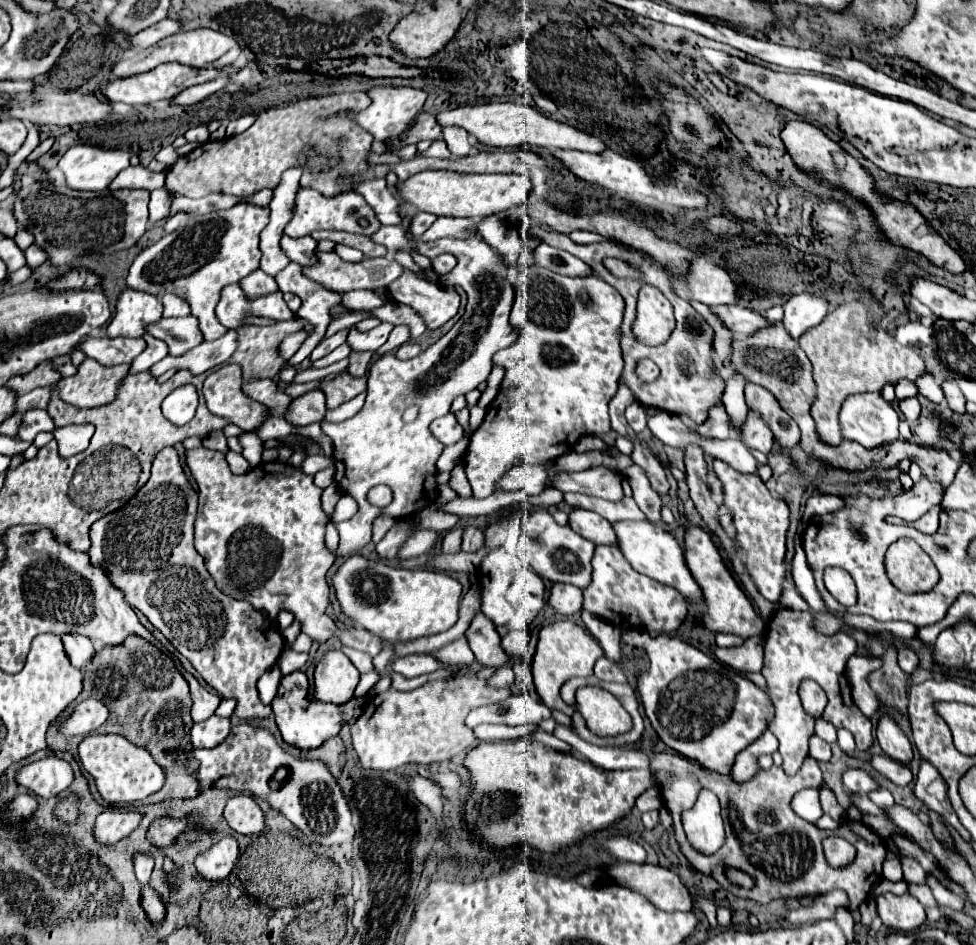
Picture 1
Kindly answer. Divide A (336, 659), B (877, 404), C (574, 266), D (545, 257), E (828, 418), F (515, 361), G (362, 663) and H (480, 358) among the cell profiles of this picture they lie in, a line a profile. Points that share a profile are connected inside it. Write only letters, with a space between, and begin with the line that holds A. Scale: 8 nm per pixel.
A
B
C D
E
F
G
H

